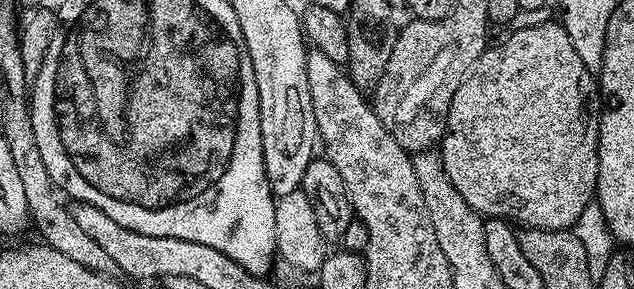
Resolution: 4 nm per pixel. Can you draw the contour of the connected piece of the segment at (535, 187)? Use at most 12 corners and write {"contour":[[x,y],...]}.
{"contour":[[560,22],[486,46],[439,154],[482,217],[594,202],[599,83]]}

